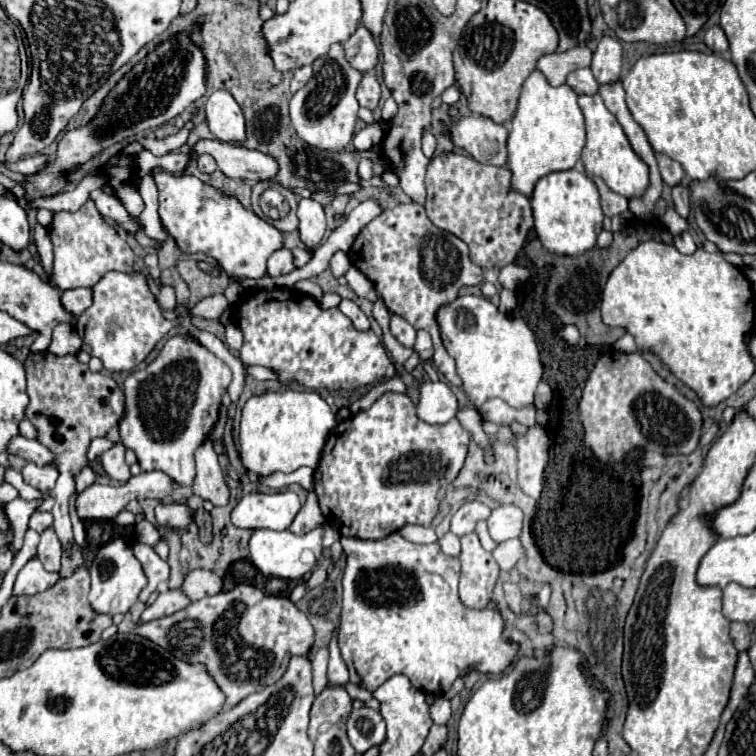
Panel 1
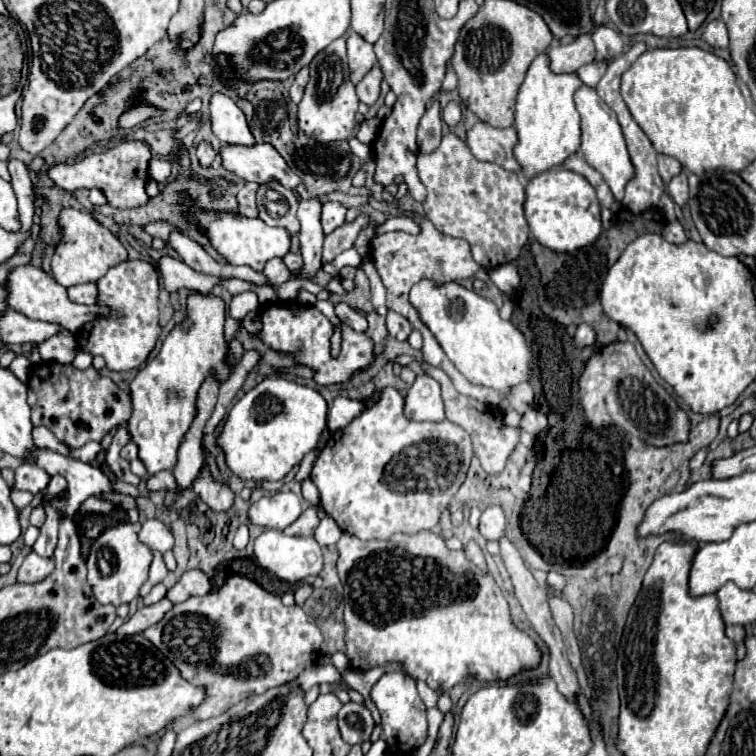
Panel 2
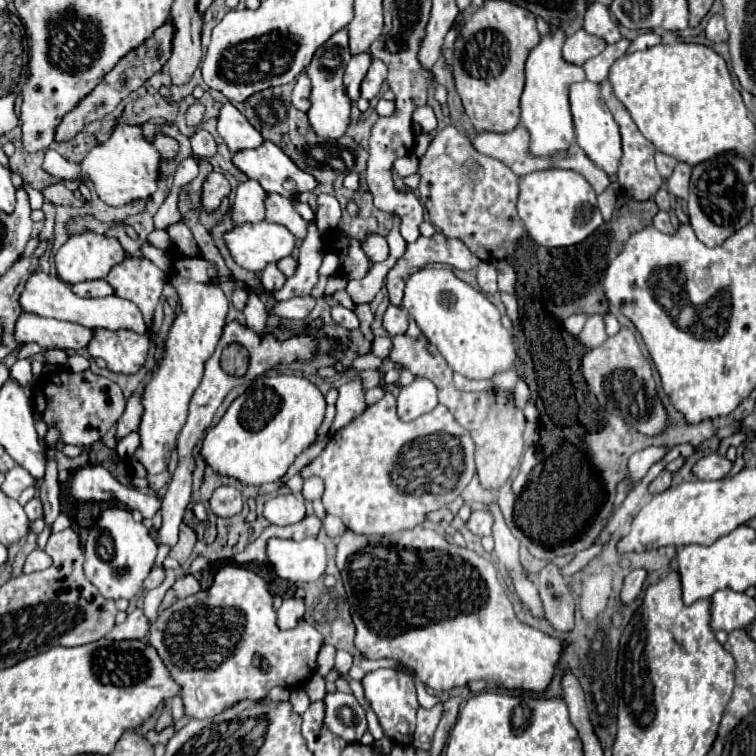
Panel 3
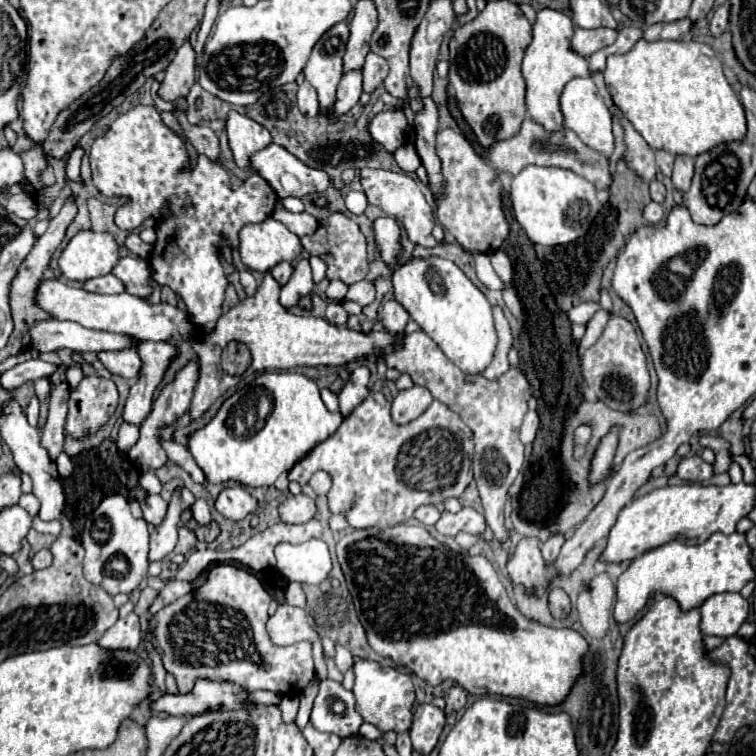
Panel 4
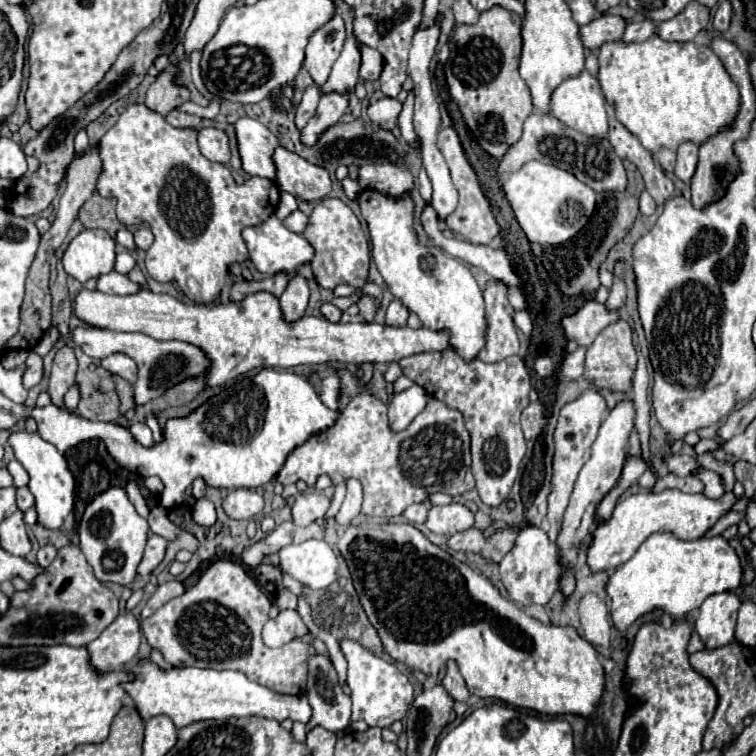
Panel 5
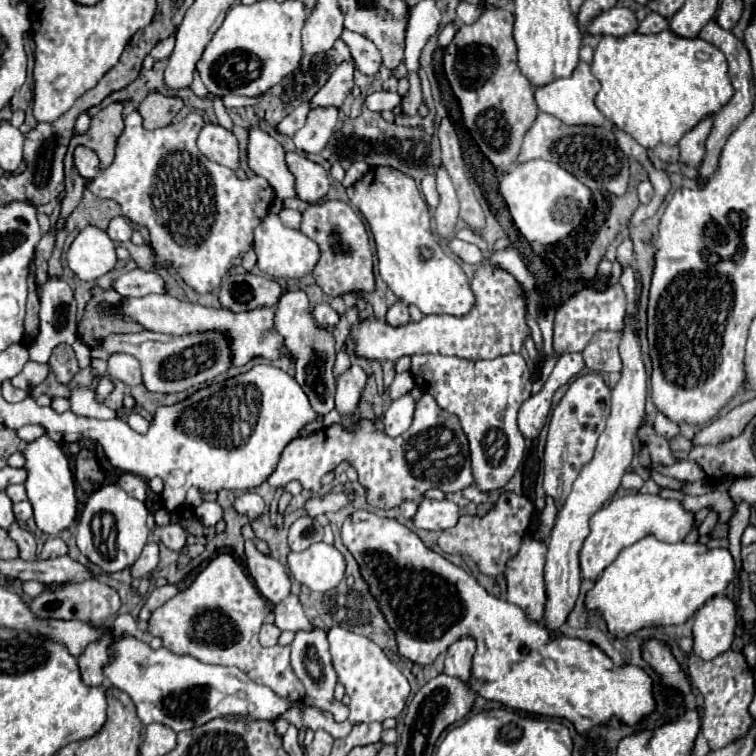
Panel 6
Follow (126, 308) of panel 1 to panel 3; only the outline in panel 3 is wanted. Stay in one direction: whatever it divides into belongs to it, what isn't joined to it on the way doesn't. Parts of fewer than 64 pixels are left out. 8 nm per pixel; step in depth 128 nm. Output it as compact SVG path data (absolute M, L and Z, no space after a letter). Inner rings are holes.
M126 258L124 262L116 264L116 266L108 272L106 280L112 284L116 296L126 298L126 300L132 300L132 302L142 310L146 322L152 324L154 308L156 308L156 304L158 304L158 300L160 300L162 286L166 284L166 274L164 274L156 264L152 264L152 262L146 260L146 258ZM94 330L92 344L88 344L88 352L92 358L102 358L110 372L118 374L136 374L150 348L148 334L140 336L130 330Z

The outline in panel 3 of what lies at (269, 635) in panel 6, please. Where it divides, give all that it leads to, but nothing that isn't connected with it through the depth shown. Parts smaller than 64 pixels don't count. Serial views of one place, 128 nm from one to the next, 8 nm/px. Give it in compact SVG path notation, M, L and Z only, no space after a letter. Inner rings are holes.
M288 598L282 602L280 610L278 610L278 628L280 630L292 630L294 626L298 626L298 622L304 618L304 602L296 600L296 598Z

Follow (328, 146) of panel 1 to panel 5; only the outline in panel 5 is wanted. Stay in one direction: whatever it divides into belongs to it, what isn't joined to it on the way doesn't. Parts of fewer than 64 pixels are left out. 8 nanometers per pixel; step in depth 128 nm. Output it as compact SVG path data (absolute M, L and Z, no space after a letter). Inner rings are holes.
M332 16L332 20L328 20L322 28L310 34L306 44L304 66L314 78L316 86L322 86L324 80L328 78L332 64L342 52L344 40L346 40L346 30L344 30L344 20L340 16Z

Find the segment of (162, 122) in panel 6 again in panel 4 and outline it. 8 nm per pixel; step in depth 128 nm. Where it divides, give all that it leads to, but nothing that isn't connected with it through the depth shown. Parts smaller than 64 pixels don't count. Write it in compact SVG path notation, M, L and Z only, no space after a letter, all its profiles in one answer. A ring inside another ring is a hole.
M186 42L166 68L166 78L160 84L158 96L166 102L172 102L176 98L188 96L190 88L196 82L196 54L192 46Z

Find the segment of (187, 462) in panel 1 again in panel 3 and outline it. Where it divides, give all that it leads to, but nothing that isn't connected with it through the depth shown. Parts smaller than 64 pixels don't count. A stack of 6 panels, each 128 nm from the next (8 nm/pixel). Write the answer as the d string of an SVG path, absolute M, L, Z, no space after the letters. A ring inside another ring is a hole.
M170 246L168 254L172 258L172 272L168 274L168 282L176 288L180 296L182 312L178 314L178 318L170 328L162 364L152 374L150 384L144 386L144 396L142 396L144 416L138 428L142 444L132 454L132 460L140 462L148 474L160 474L162 470L168 468L170 450L188 416L188 402L202 380L204 362L212 356L222 336L228 312L228 300L222 288L214 282L218 278L214 262L204 260L200 256L186 258L178 252L176 246Z

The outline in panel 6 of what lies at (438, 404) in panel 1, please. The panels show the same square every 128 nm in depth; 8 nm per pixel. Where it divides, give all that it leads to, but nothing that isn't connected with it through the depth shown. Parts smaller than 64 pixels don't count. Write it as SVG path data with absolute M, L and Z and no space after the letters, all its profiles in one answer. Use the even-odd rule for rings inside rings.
M414 388L402 398L392 400L390 408L384 412L384 430L388 436L400 436L410 428L412 416L414 416L414 404L420 396L422 396L422 390Z

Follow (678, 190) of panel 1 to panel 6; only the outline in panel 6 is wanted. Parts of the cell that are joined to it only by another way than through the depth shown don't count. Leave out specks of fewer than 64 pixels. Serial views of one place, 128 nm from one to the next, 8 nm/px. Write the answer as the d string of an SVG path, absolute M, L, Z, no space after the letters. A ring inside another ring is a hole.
M714 116L704 118L698 126L694 126L680 142L680 160L692 166L698 166L702 162L702 158L706 156L706 138L712 132L712 124L714 124Z

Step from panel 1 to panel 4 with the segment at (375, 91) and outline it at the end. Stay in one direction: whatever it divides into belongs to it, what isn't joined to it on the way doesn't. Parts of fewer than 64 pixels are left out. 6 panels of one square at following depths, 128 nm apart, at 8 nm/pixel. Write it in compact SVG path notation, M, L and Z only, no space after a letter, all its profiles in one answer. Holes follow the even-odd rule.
M368 52L366 56L366 62L364 62L364 68L362 68L362 76L364 76L364 92L372 92L376 86L380 86L384 82L384 76L388 74L388 62L374 54L374 52Z

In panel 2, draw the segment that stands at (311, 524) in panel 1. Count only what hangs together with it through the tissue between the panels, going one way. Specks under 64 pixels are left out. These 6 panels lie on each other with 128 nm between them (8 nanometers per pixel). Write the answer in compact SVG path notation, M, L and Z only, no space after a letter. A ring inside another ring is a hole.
M310 506L308 510L304 510L300 514L300 518L294 524L284 528L284 534L288 534L288 536L314 536L314 532L318 528L318 522L320 520L316 516L316 508Z

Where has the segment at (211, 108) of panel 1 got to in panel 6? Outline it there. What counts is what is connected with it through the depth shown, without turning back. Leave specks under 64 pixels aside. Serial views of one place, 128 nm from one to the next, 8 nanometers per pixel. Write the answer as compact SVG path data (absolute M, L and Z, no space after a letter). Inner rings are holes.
M250 128L248 134L250 170L270 182L276 198L296 198L296 178L286 166L284 148L258 128Z

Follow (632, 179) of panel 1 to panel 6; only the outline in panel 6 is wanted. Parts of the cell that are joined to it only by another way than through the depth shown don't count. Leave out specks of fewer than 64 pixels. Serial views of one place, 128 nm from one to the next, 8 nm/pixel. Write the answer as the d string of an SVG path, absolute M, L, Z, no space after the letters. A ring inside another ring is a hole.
M578 62L572 76L556 78L554 82L550 82L546 86L536 86L534 100L536 100L540 112L552 114L552 116L560 118L564 124L604 124L606 118L594 106L594 96L598 94L598 90L600 90L600 82L590 72L590 64Z

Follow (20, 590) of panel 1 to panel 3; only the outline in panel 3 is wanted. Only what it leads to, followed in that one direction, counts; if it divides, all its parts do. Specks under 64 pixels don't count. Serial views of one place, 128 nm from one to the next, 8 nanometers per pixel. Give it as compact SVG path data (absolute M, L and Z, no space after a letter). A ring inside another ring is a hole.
M34 550L28 558L26 558L26 564L24 564L24 572L36 572L36 570L44 570L52 564L52 558L44 552L44 550Z

